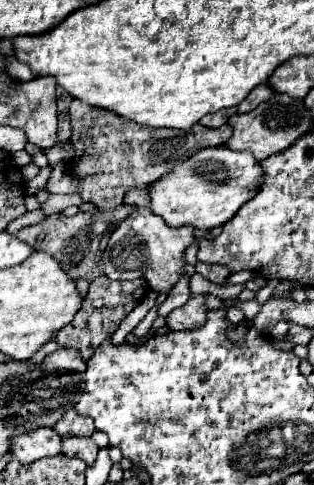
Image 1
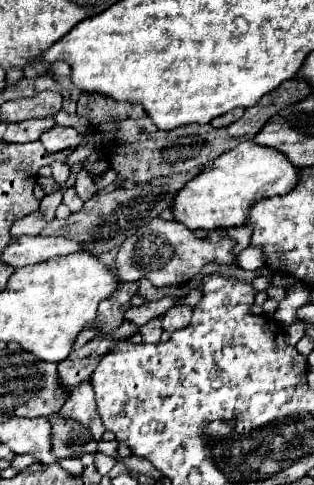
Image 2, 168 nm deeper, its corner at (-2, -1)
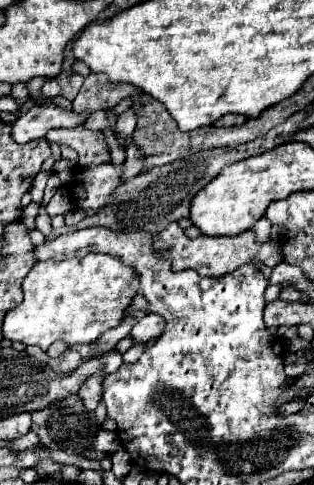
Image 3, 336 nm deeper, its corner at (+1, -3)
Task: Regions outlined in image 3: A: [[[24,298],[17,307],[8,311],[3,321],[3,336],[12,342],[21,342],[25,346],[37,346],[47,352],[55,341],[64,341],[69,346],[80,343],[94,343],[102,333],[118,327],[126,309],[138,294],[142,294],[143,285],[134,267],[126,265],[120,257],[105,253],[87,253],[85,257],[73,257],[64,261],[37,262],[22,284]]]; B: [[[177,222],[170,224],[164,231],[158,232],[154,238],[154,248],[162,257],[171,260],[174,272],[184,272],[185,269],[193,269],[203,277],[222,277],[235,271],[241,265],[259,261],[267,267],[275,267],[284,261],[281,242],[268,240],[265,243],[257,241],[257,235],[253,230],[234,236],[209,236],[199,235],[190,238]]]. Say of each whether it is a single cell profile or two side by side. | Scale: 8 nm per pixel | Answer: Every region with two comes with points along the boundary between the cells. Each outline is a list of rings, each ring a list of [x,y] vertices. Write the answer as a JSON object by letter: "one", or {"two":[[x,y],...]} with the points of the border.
{"A":"one","B":"one"}

